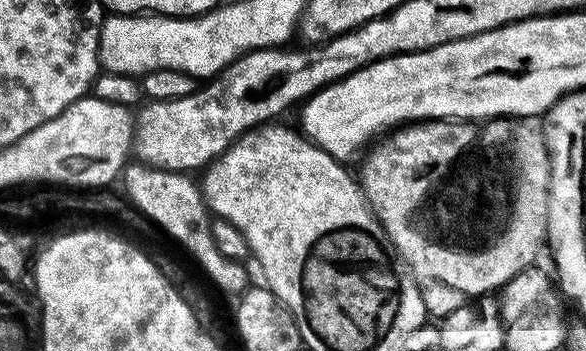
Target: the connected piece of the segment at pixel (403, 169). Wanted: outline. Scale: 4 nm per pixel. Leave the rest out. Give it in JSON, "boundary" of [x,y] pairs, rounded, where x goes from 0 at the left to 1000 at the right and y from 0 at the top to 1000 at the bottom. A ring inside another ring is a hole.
{"boundary":[[[865,330],[836,342],[722,342],[713,353],[688,353],[669,368],[662,393],[648,390],[638,407],[642,416],[635,422],[633,442],[619,473],[616,527],[619,550],[626,556],[626,581],[654,647],[659,687],[671,704],[700,789],[708,795],[710,815],[720,826],[730,897],[742,903],[744,895],[744,909],[754,912],[763,895],[799,869],[805,855],[817,855],[850,829],[870,792],[908,755],[911,735],[906,732],[918,718],[920,687],[928,687],[933,650],[933,507],[940,499],[940,453],[925,379],[915,362],[911,370],[899,356],[906,353],[892,342],[874,342]],[[877,541],[886,541],[886,575],[879,575]]]}

